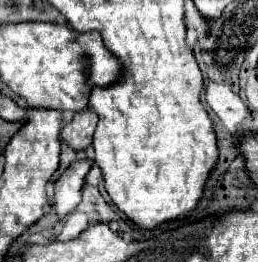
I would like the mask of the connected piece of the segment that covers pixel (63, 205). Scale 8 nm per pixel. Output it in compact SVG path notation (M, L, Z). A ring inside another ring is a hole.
M86 159L72 163L62 177L54 183L54 197L52 197L52 207L58 215L58 219L64 219L68 213L72 213L82 197L82 187L84 187L84 177L90 169L90 163Z

